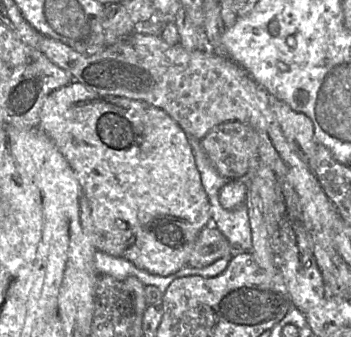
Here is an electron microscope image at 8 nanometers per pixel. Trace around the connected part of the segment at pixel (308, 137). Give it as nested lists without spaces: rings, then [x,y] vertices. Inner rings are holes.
[[[268,94],[268,102],[287,141],[309,166],[309,161],[316,149],[312,121],[306,115],[293,111],[286,103],[271,94]]]

